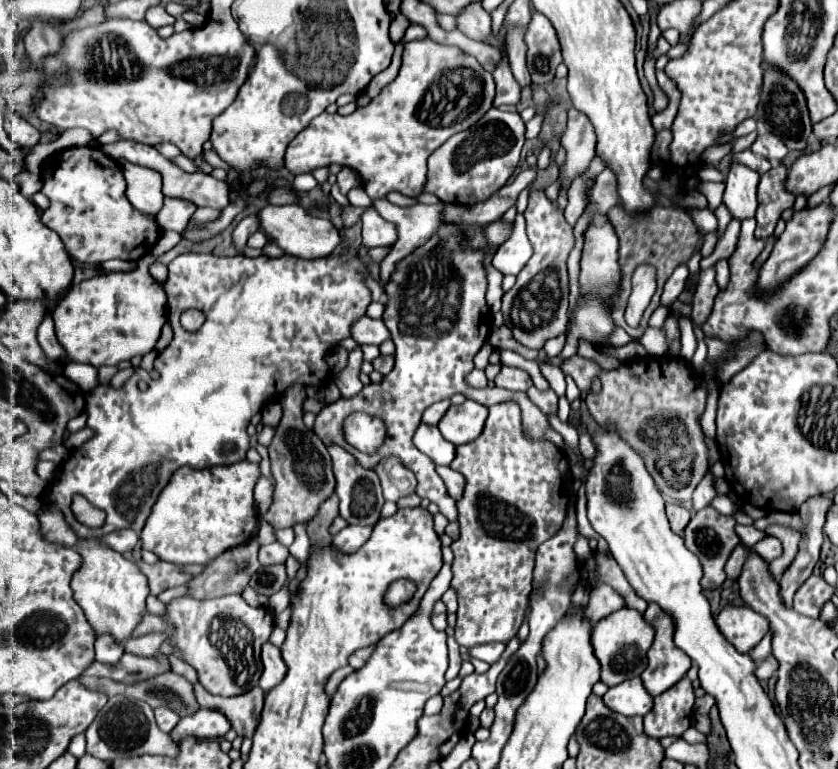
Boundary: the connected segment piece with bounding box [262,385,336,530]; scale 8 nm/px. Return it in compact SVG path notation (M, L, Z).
M292 385L284 397L282 397L282 409L284 409L284 417L274 433L274 439L272 439L272 445L268 447L270 451L270 461L272 461L272 473L274 473L274 479L276 483L273 492L272 507L262 516L262 518L268 522L275 530L292 527L296 523L307 523L308 519L313 518L318 513L318 507L334 493L334 487L336 487L336 481L334 481L334 473L332 473L332 459L330 459L330 453L326 449L326 445L318 439L318 435L308 429L304 423L302 423L302 403L306 399L306 393L302 393L304 387L300 385Z

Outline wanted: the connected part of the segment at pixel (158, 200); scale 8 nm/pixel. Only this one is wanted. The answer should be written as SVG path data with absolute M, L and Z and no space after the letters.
M126 159L118 161L124 173L124 179L128 183L128 199L134 203L136 209L148 213L148 215L156 215L162 209L162 179L160 173L134 165Z

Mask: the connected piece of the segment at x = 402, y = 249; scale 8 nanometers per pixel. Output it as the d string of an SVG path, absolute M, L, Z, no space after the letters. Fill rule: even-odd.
M388 199L374 201L374 209L390 223L398 227L398 241L392 245L390 255L380 265L380 285L384 287L384 279L392 275L396 263L404 259L404 255L410 255L412 249L420 247L420 243L426 243L432 233L444 223L440 211L440 205L414 205L414 207L398 207L392 205Z

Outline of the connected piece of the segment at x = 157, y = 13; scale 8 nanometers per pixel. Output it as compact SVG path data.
M154 5L154 7L150 7L150 9L146 11L146 21L148 21L154 29L158 29L158 27L162 27L162 25L172 25L176 19L174 19L172 15L168 15L162 5Z

